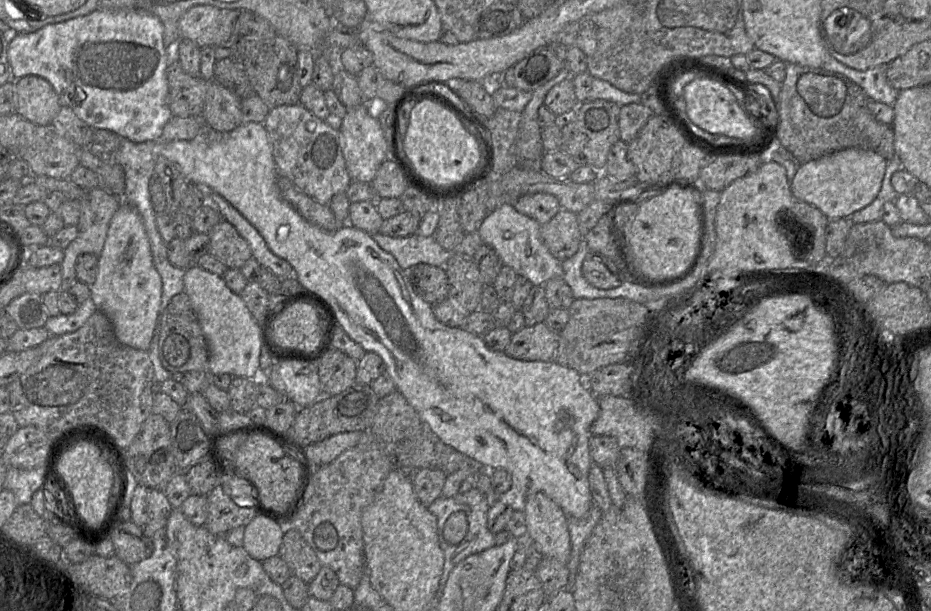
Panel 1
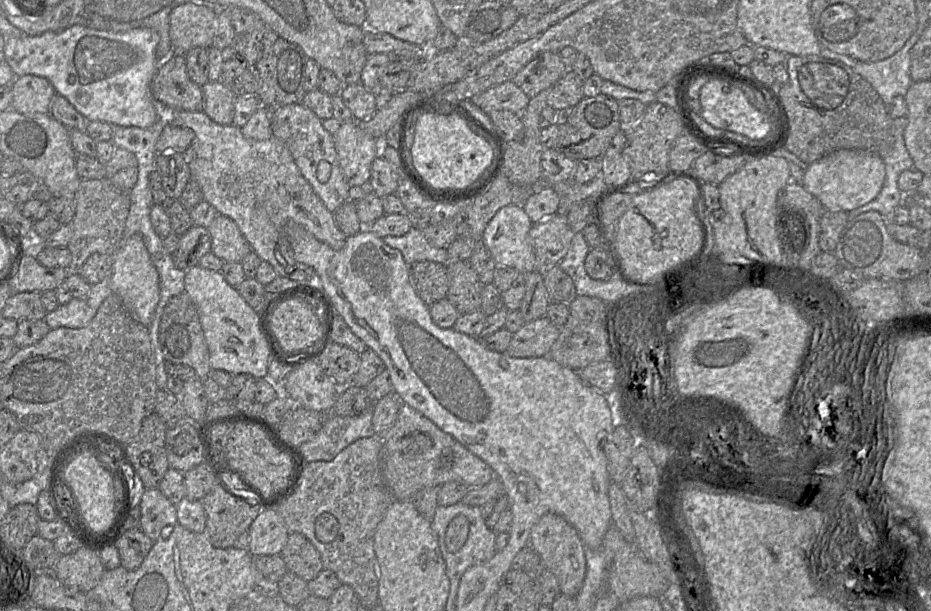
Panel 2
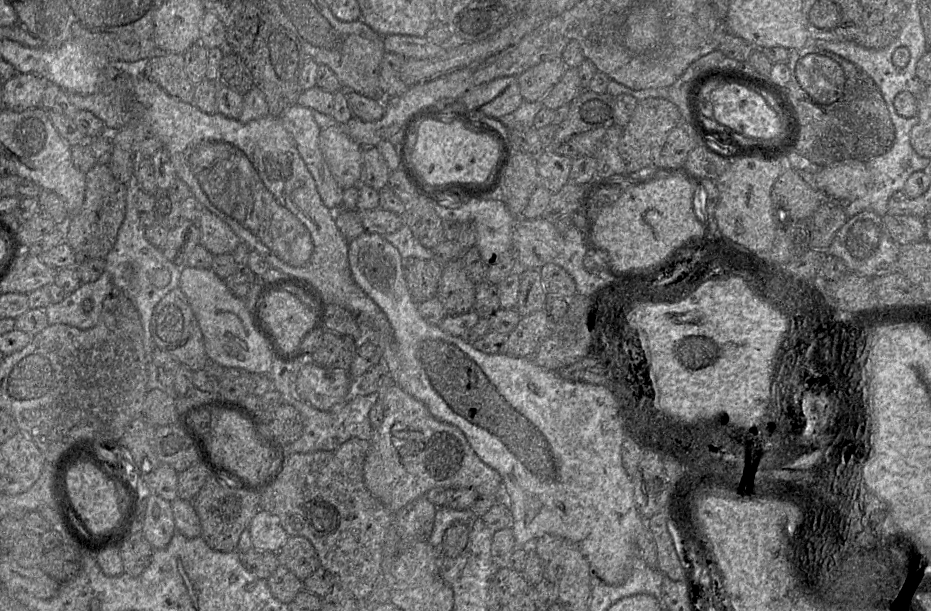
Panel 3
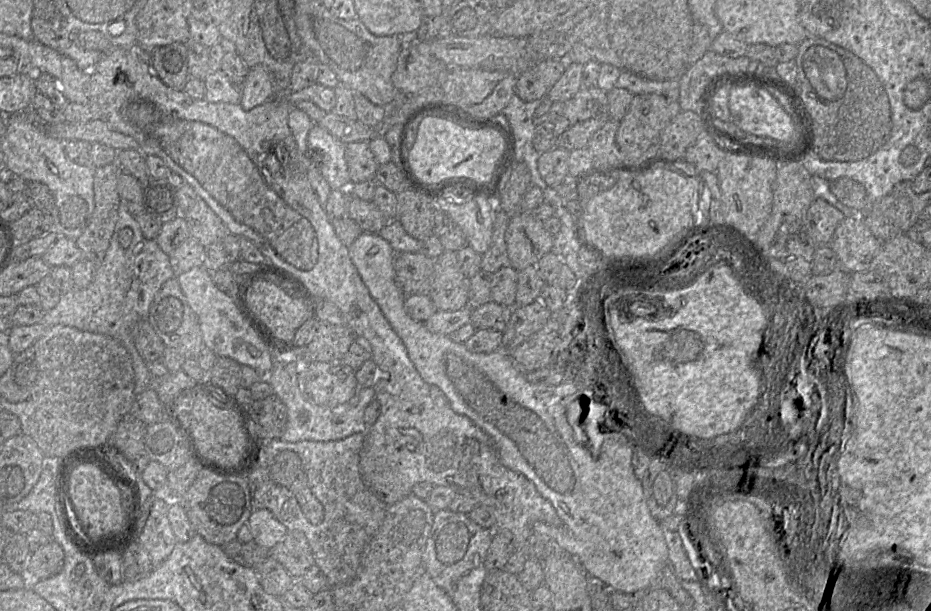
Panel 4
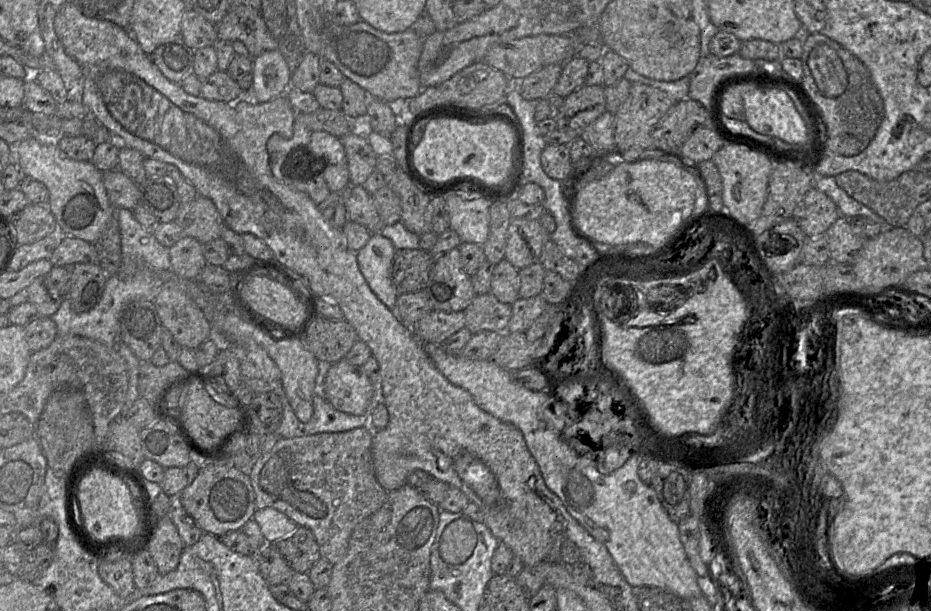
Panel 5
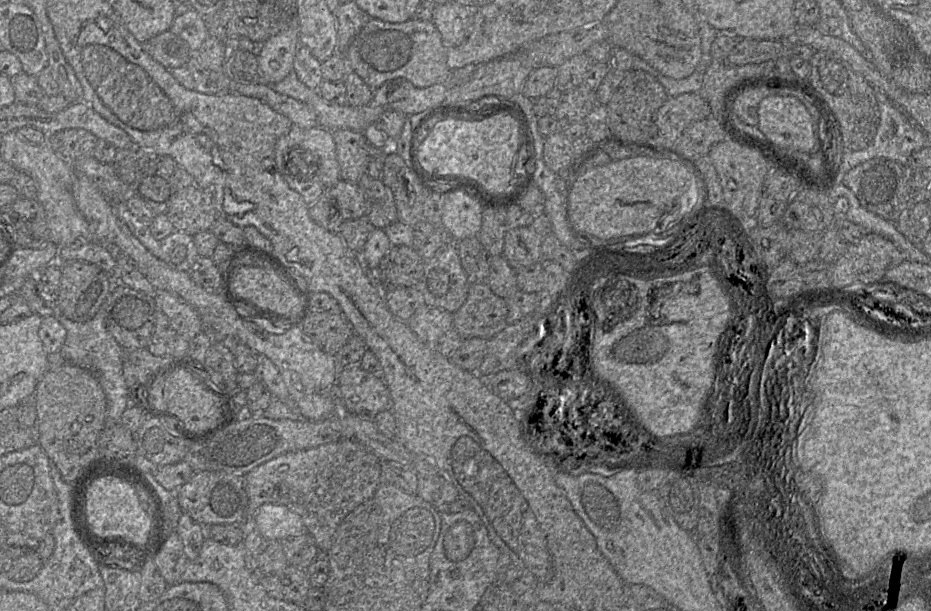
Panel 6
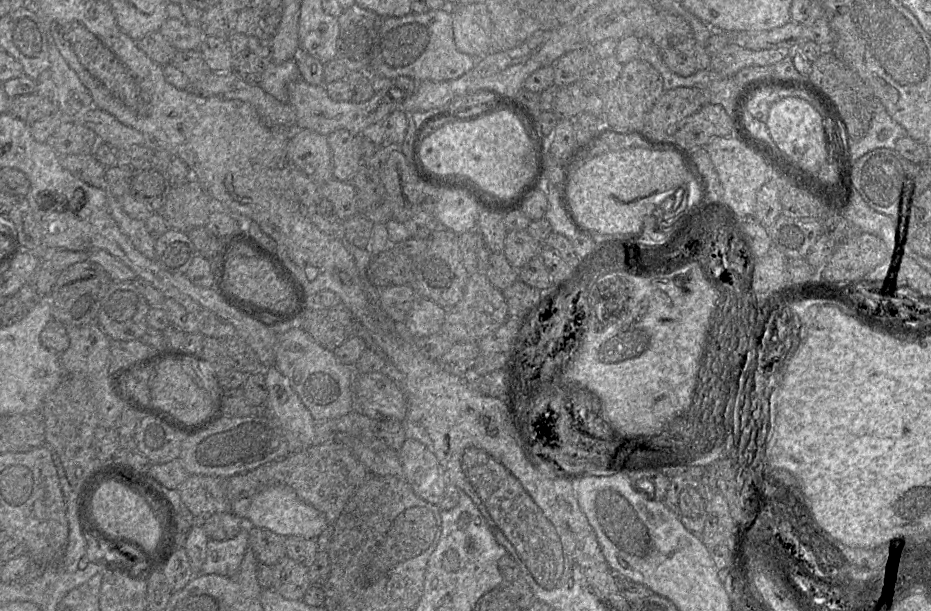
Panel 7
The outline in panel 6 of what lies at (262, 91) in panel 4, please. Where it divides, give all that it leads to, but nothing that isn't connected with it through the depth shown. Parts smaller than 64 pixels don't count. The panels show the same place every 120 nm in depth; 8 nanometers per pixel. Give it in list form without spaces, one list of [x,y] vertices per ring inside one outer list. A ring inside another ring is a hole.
[[[290,28],[264,42],[261,53],[257,56],[261,83],[269,85],[278,83],[294,69],[298,44],[298,28]]]

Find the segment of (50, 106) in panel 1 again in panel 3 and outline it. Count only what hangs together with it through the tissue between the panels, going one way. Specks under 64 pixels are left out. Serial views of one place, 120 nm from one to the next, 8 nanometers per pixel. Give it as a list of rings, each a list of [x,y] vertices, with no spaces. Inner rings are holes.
[[[16,73],[3,86],[3,107],[14,112],[41,106],[47,81],[34,73]]]

